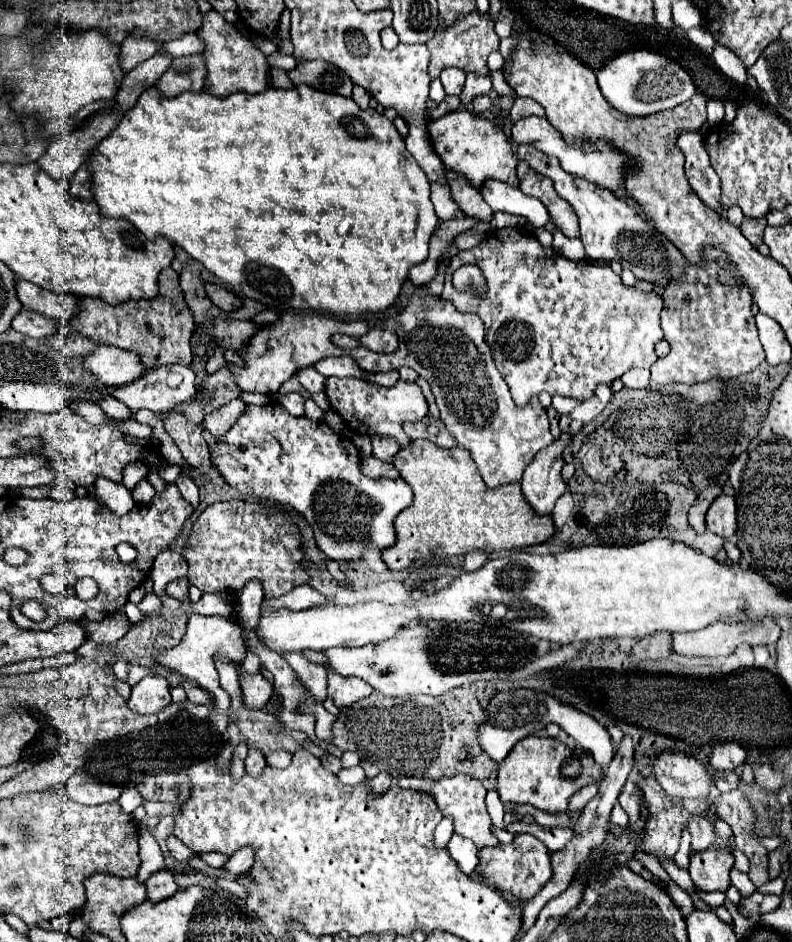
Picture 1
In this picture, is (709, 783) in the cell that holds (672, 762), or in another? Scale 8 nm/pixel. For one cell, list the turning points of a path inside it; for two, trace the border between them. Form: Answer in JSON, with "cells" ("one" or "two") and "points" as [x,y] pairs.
{"cells":"one","points":[[691,774]]}

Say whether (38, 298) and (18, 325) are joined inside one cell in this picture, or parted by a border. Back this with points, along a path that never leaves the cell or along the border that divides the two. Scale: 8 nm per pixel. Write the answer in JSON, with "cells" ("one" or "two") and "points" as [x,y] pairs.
{"cells":"two","points":[[22,307],[30,309],[30,312],[41,313],[42,316],[55,321],[60,328]]}

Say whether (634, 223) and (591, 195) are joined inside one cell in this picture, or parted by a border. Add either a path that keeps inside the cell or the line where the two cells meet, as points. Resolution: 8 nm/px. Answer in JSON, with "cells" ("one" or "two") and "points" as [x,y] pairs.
{"cells":"one","points":[[621,220]]}

